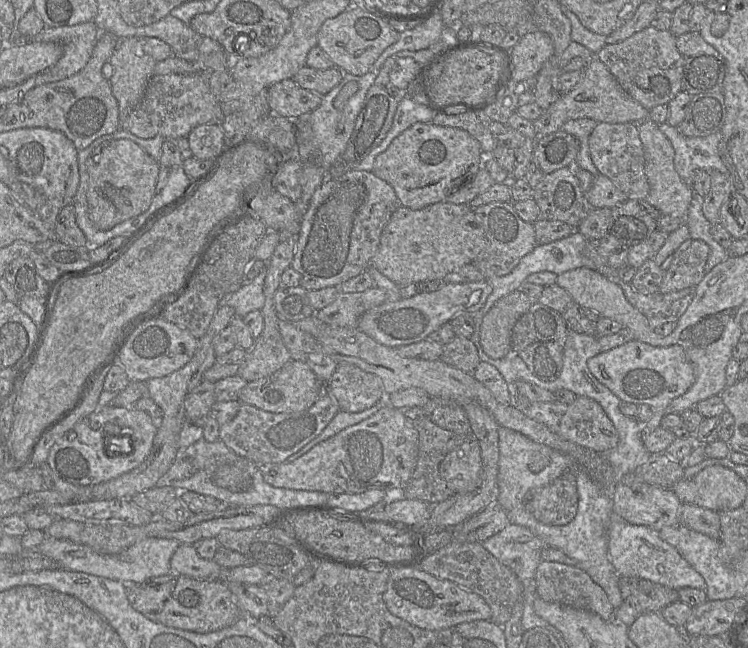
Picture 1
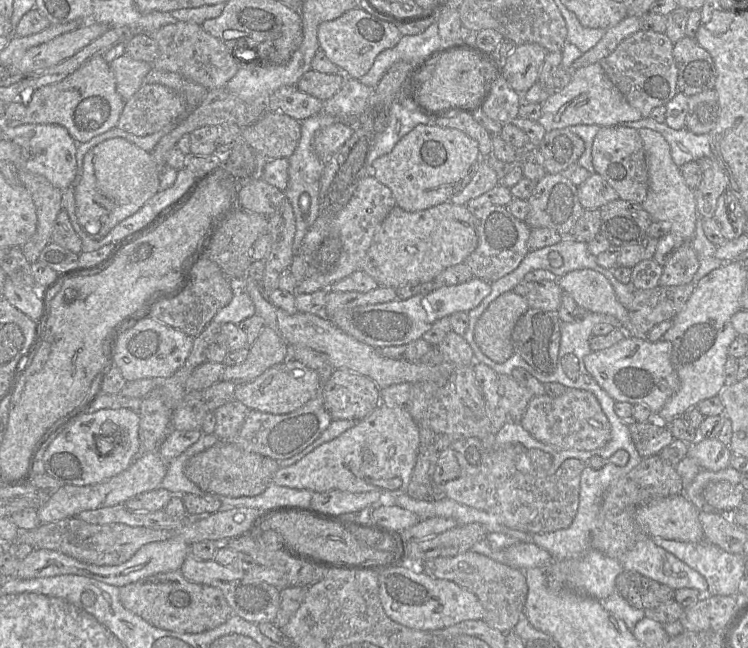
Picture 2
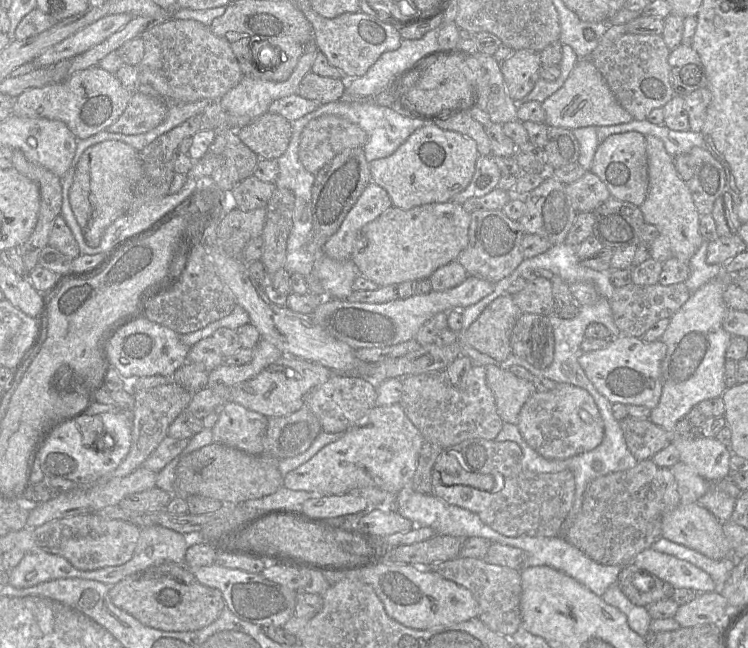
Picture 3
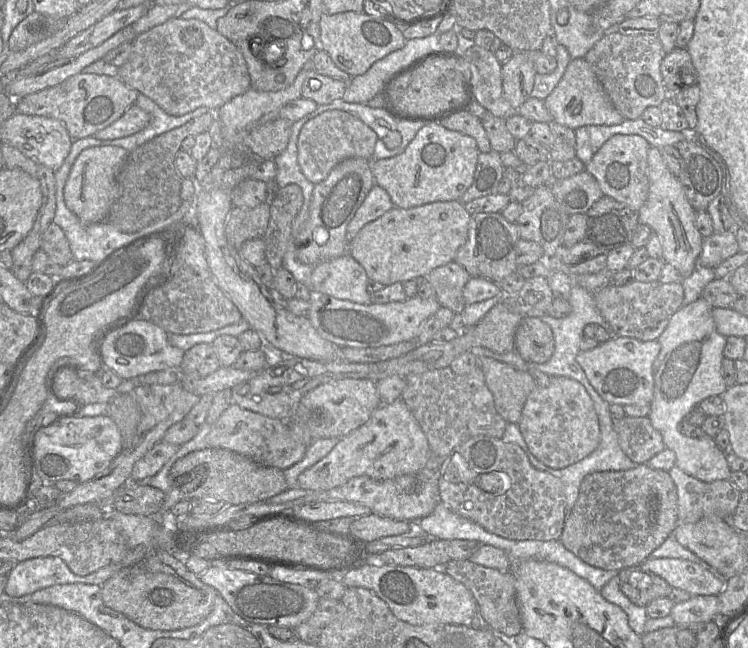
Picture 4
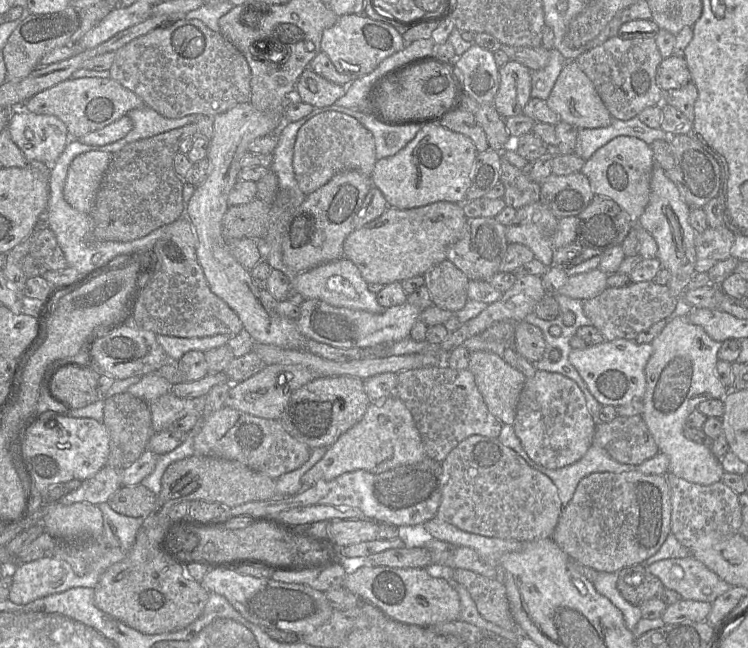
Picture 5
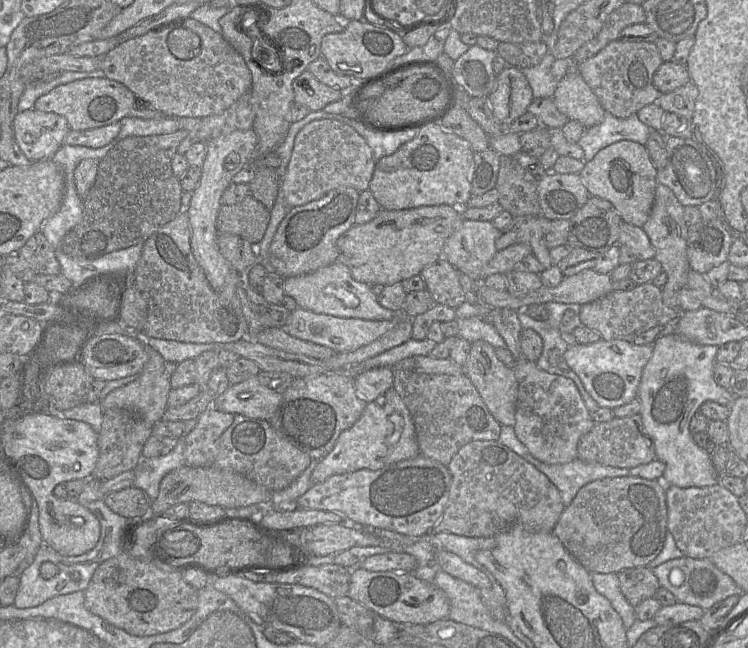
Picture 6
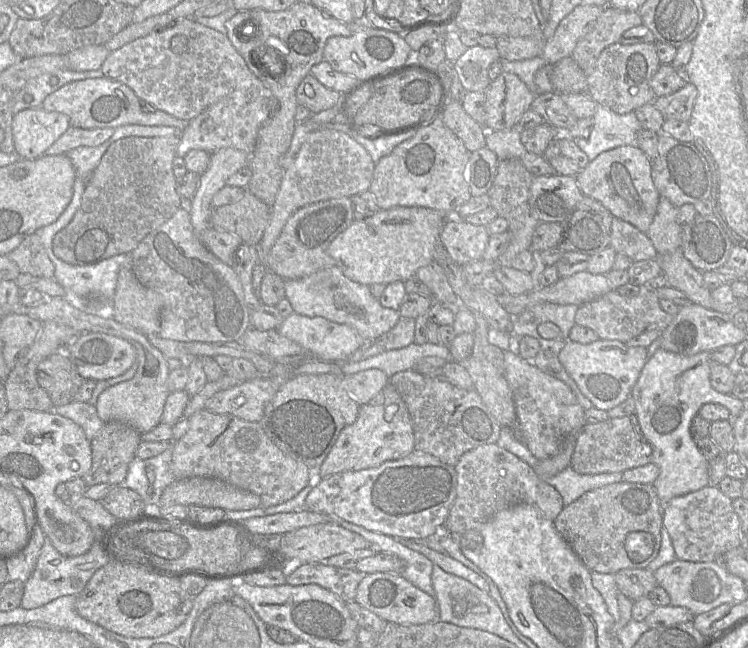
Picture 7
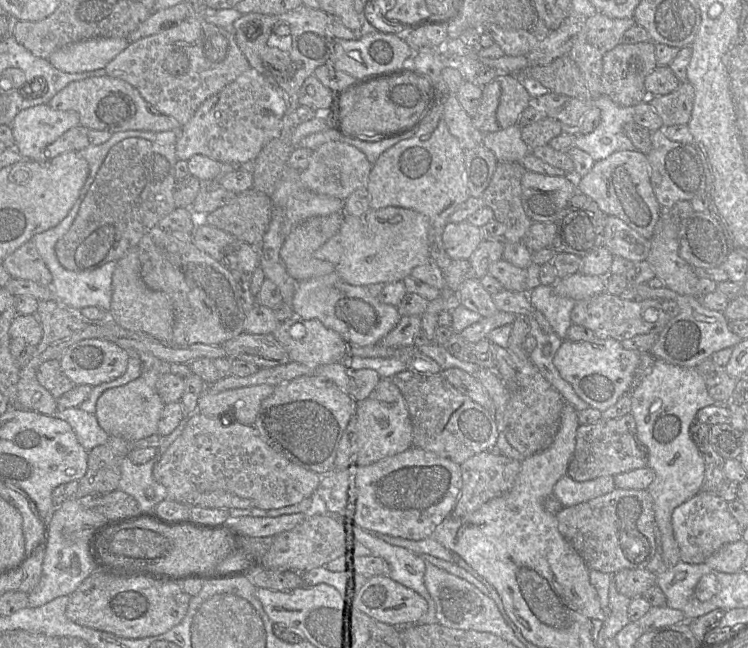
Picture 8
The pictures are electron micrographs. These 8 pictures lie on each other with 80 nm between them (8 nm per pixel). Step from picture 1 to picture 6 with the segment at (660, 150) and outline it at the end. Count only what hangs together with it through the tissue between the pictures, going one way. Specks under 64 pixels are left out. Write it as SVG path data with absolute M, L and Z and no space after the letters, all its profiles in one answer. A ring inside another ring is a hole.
M657 183L654 203L642 229L655 249L654 259L661 263L662 271L666 272L668 276L667 282L662 288L663 302L670 308L680 309L678 292L686 287L688 273L691 270L687 257L688 226L684 220L684 206L667 186Z

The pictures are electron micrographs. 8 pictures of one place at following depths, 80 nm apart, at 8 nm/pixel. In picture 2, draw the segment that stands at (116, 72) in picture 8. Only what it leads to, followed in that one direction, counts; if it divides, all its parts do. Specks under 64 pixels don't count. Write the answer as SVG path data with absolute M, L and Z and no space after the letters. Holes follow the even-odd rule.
M178 21L161 27L150 37L158 44L158 56L151 63L154 69L179 74L207 90L226 87L238 71L236 52L231 55L219 39L207 33L199 24Z

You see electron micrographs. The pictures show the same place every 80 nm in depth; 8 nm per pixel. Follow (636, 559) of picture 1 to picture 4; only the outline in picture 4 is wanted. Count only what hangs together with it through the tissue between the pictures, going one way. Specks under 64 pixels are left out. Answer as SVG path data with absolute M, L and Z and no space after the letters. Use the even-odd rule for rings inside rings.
M647 558L640 566L691 596L718 595L725 586L725 580L704 562L698 564L679 558Z

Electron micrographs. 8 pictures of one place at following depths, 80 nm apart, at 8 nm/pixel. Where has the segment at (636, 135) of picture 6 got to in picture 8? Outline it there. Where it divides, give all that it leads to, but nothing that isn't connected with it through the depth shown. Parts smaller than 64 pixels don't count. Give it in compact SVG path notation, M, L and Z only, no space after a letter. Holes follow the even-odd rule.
M606 95L591 101L600 109L601 121L593 132L576 135L574 146L588 153L595 162L617 151L636 150L624 132L625 124L634 122L634 106L620 106Z

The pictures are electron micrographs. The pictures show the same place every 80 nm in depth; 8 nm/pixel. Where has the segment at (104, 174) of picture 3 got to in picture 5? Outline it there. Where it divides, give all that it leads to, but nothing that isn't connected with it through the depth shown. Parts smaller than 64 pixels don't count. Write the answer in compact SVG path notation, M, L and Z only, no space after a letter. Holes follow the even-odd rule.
M89 151L73 159L63 188L64 199L72 208L86 214L91 212L112 157L108 152Z

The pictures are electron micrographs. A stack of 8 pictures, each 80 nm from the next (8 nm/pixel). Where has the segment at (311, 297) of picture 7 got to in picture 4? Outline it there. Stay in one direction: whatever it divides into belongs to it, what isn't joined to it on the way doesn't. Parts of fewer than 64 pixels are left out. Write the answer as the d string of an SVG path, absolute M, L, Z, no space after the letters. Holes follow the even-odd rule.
M348 253L335 259L313 266L311 274L313 293L321 293L340 300L349 300L358 304L371 304L371 295L367 291L368 277L363 267Z

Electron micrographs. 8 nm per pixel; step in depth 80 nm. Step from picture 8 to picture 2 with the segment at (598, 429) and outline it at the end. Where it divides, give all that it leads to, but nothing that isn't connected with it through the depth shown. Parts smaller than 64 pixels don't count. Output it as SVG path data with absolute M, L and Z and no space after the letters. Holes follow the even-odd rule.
M629 421L630 435L642 458L658 455L674 437L666 425L659 421L639 423Z

